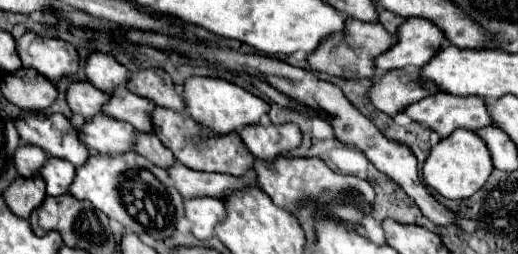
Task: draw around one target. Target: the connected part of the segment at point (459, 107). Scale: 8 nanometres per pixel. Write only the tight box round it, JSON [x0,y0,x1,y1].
[404,92,492,138]

